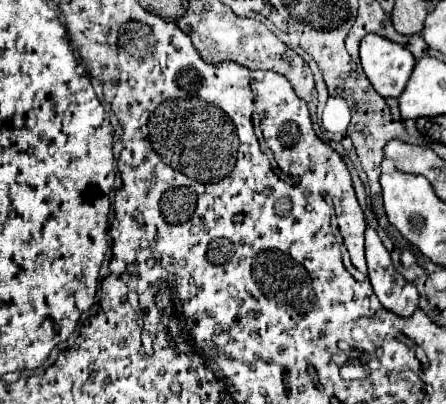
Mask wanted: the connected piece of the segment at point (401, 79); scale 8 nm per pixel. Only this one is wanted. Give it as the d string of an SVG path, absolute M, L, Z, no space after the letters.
M367 34L359 48L361 64L373 88L383 98L399 98L413 72L413 54L379 34Z

